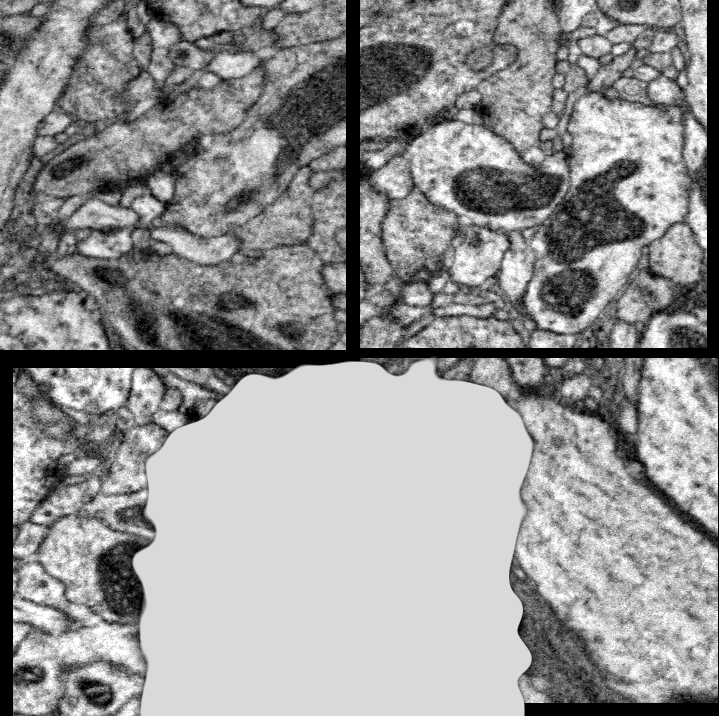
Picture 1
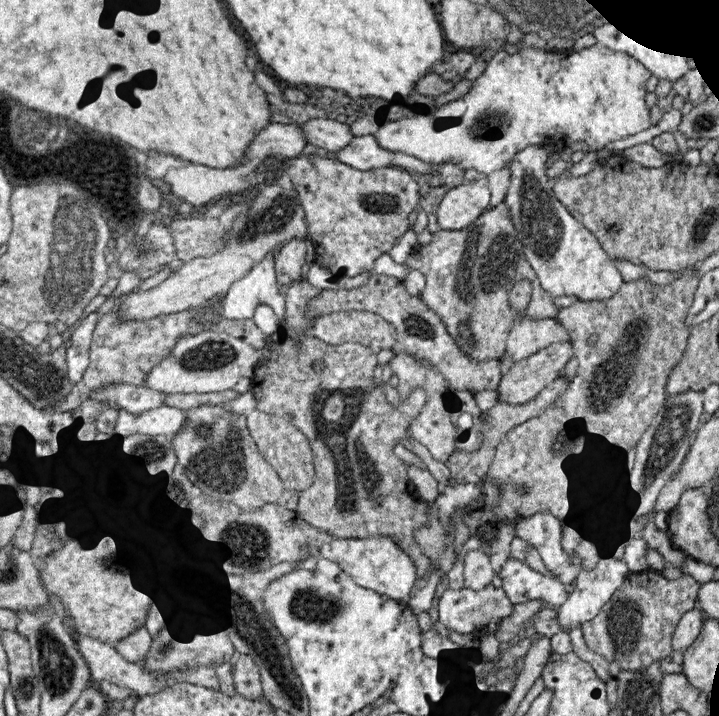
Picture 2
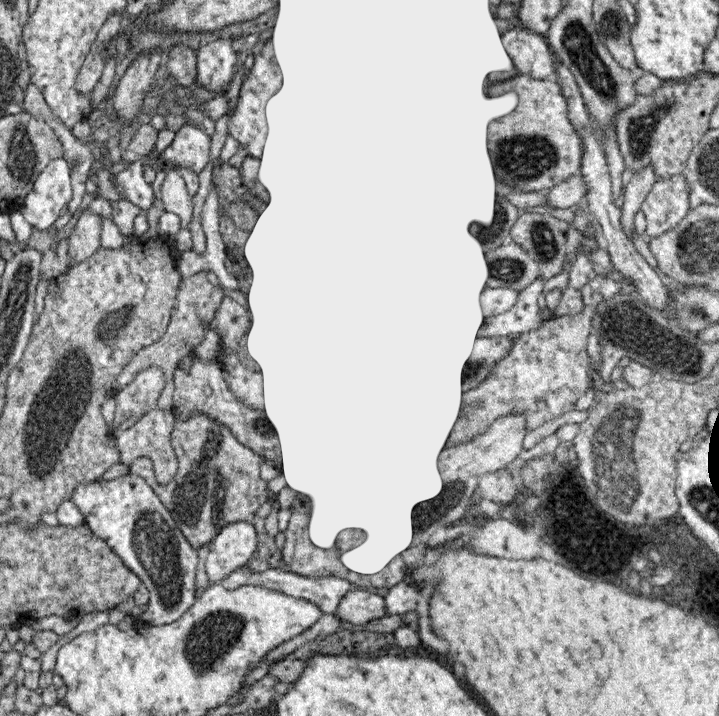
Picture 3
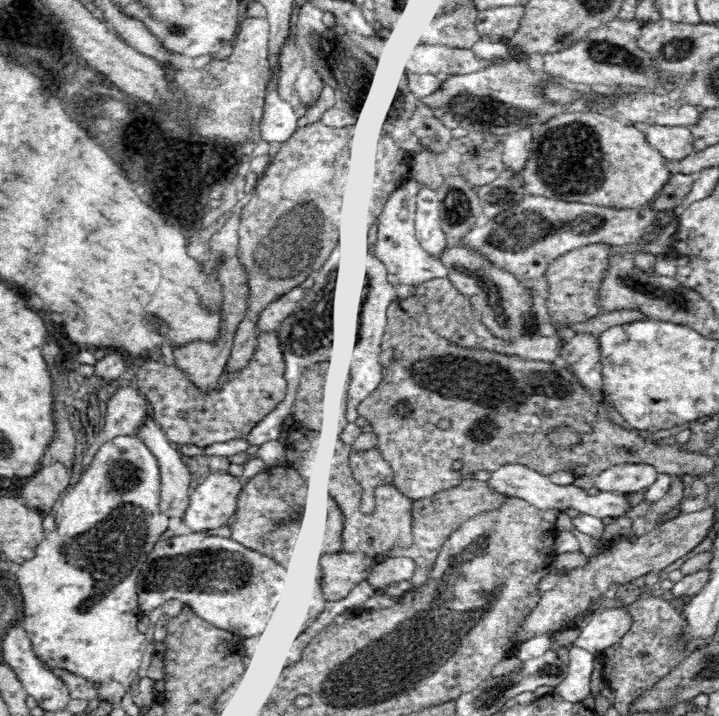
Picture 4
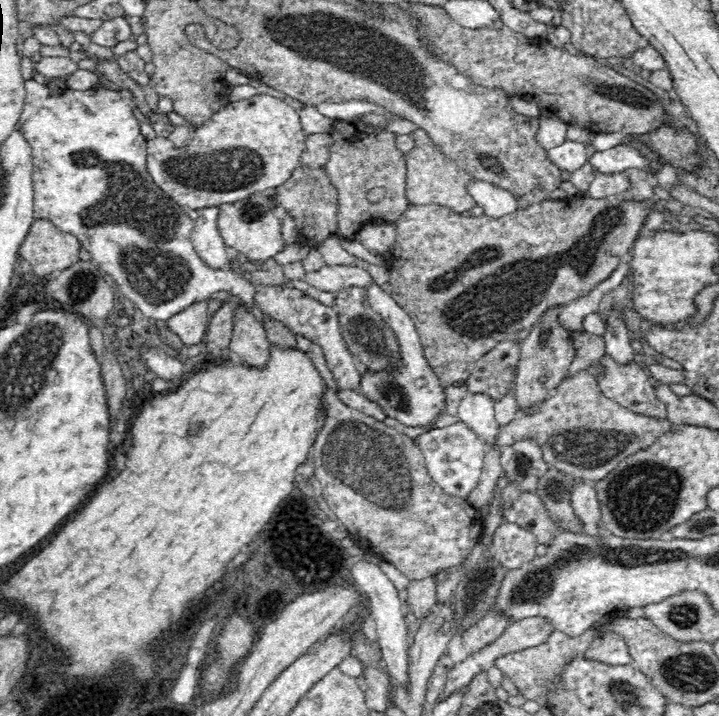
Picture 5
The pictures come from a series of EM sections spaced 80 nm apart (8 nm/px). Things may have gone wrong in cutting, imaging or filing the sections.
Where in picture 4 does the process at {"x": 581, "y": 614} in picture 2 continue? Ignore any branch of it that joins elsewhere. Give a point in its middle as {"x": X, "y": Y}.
{"x": 605, "y": 628}

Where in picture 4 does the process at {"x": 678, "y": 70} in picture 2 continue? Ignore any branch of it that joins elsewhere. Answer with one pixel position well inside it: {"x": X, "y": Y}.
{"x": 52, "y": 695}

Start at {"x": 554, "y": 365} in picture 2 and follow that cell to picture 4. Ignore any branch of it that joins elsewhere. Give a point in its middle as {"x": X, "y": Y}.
{"x": 384, "y": 573}

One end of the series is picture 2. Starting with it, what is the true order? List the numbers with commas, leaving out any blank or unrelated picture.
2, 3, 4, 1, 5

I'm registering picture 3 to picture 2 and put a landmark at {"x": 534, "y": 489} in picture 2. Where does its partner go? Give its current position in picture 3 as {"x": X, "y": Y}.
{"x": 126, "y": 278}

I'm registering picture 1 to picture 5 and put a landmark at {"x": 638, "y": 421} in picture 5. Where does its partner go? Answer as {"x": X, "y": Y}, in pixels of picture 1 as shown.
{"x": 130, "y": 500}

